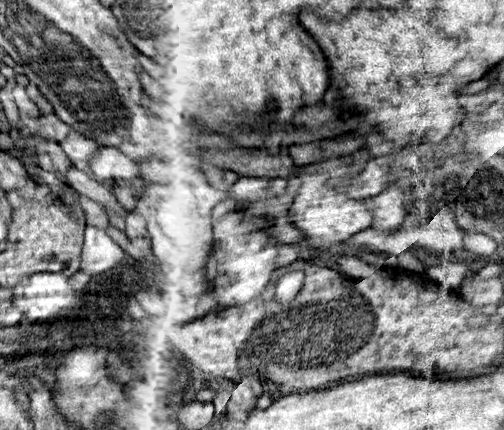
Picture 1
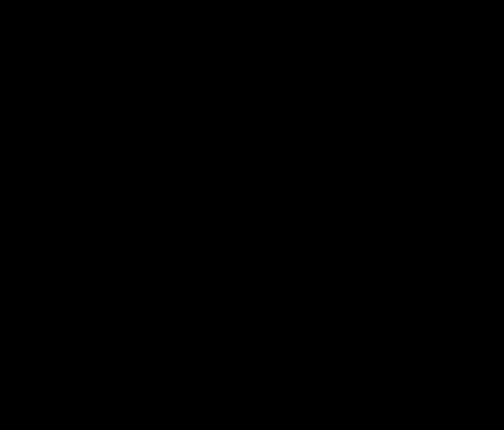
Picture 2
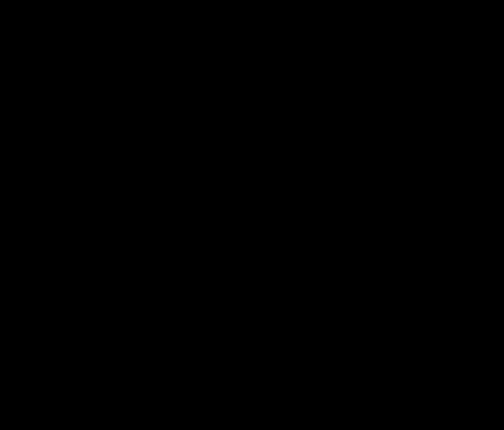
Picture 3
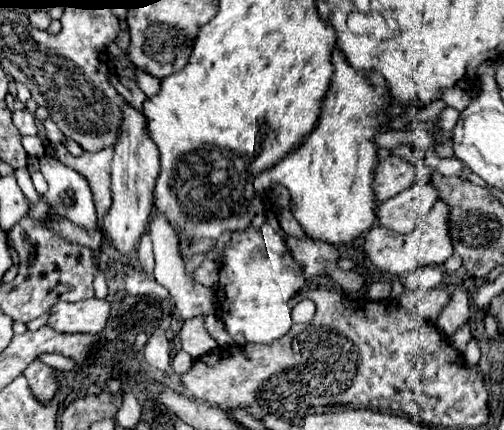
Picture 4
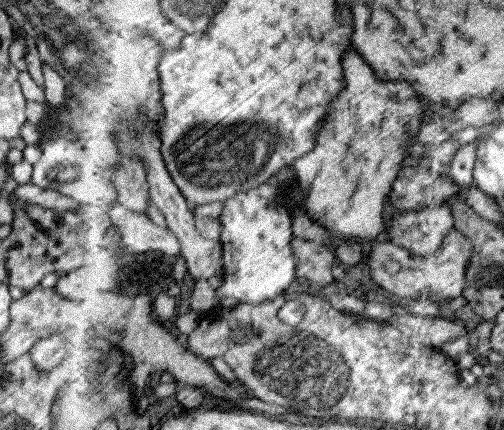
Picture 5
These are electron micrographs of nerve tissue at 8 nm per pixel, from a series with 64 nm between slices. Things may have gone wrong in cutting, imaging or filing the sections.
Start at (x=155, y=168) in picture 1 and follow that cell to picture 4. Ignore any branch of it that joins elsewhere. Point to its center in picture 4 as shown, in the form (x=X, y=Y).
(x=137, y=163)

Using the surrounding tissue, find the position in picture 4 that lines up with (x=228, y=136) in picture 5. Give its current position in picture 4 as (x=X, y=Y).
(x=216, y=170)

